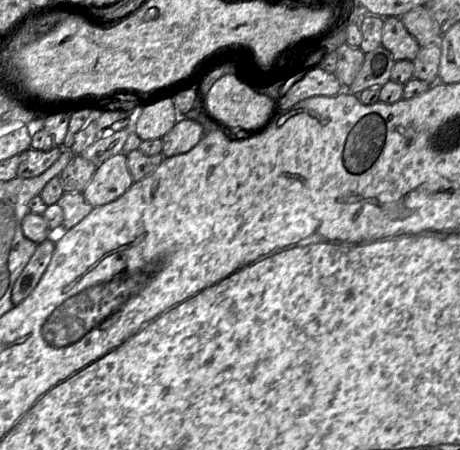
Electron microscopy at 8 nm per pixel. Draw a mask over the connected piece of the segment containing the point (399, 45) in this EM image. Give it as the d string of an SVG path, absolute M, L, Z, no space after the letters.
M387 17L384 19L381 45L386 48L396 61L413 61L420 46L415 38L407 31L400 17Z

